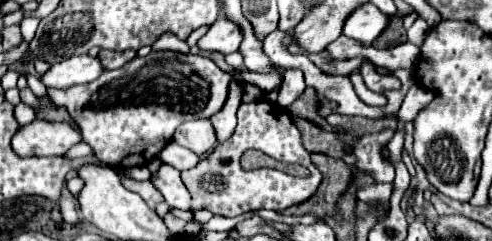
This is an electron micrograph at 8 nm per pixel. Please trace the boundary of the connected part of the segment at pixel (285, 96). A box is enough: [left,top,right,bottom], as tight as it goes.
[277,69,305,109]

